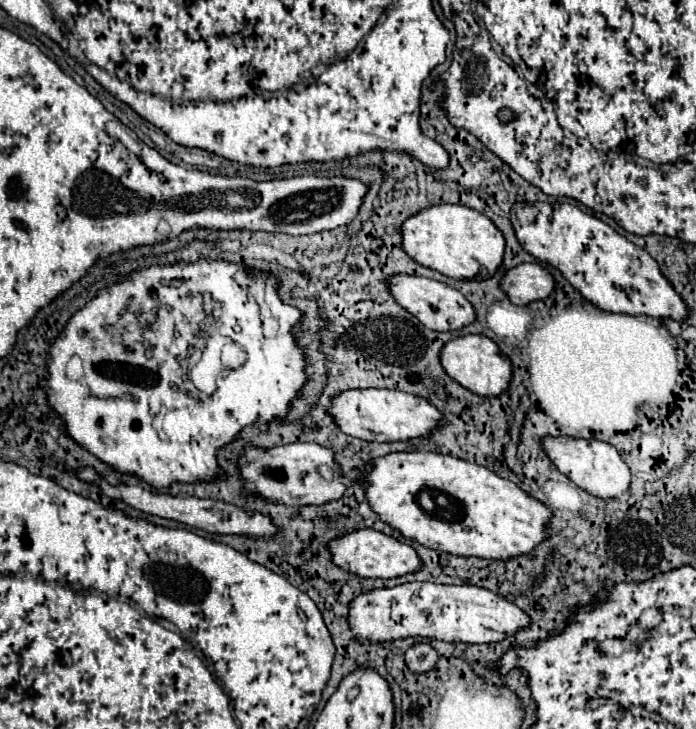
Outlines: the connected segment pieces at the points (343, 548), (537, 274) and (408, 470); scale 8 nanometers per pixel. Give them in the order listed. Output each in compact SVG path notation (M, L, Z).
M370 528L356 530L338 540L332 540L330 550L336 566L340 566L342 570L350 570L352 574L362 578L398 578L398 576L422 570L422 560L410 544L398 542L392 536Z
M520 264L508 270L500 284L510 302L518 306L526 306L534 300L544 300L556 288L554 276L540 264Z
M398 452L382 456L364 468L368 470L364 488L372 508L376 508L380 518L396 528L402 536L412 538L422 546L454 556L476 556L484 560L506 562L518 556L532 556L536 546L548 536L552 510L544 502L520 490L514 482L500 478L484 466L436 452Z

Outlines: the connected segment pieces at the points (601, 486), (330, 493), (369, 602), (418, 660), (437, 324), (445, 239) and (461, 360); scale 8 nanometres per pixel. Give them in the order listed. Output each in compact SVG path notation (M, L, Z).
M544 438L542 442L548 458L556 464L556 468L566 474L578 488L592 496L600 496L604 500L620 498L630 494L630 468L618 454L618 450L600 440L576 440L576 438Z
M316 442L286 444L272 450L258 450L246 446L246 454L240 460L240 472L246 480L248 492L256 492L268 500L286 506L322 506L340 500L346 492L346 484L340 482L340 466L336 462L334 450L320 446Z
M410 582L366 592L352 602L348 622L352 634L364 642L422 636L456 644L488 644L514 636L520 628L530 628L530 616L496 592L478 586L442 586L430 582Z
M414 644L412 648L406 650L404 658L412 672L428 672L436 664L438 654L428 644Z
M400 274L400 276L392 276L388 280L388 284L390 284L390 292L396 296L396 302L402 308L406 308L408 312L412 312L424 326L428 326L436 332L460 330L460 328L464 328L476 320L472 304L458 290L454 290L442 282L422 278L422 276Z
M438 204L410 216L404 222L402 238L402 246L412 260L454 280L480 280L480 276L494 276L504 260L506 248L502 232L488 216L456 204Z
M468 334L468 336L462 336L462 338L448 342L444 346L444 352L442 352L442 364L452 380L456 380L458 384L462 384L464 388L468 388L470 392L474 392L478 396L484 396L484 398L502 396L510 388L512 364L500 352L496 342L486 338L486 336Z

